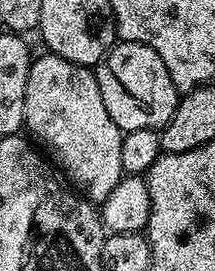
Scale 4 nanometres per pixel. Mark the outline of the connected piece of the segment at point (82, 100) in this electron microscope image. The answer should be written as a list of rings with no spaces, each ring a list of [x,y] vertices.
[[[44,52],[41,58],[40,55],[33,57],[30,76],[26,76],[24,124],[27,133],[47,151],[51,161],[77,182],[75,185],[89,202],[104,203],[106,196],[110,196],[125,177],[122,168],[124,134],[118,124],[110,120],[102,92],[98,92],[98,80],[89,67],[62,60],[51,52]]]

